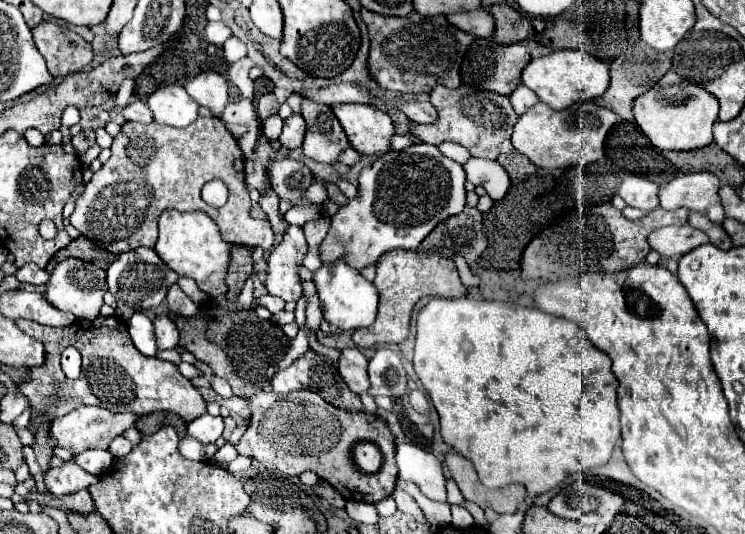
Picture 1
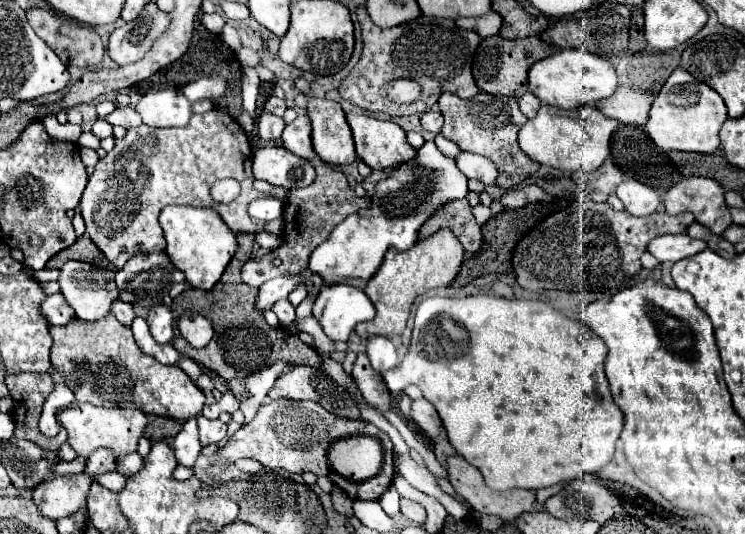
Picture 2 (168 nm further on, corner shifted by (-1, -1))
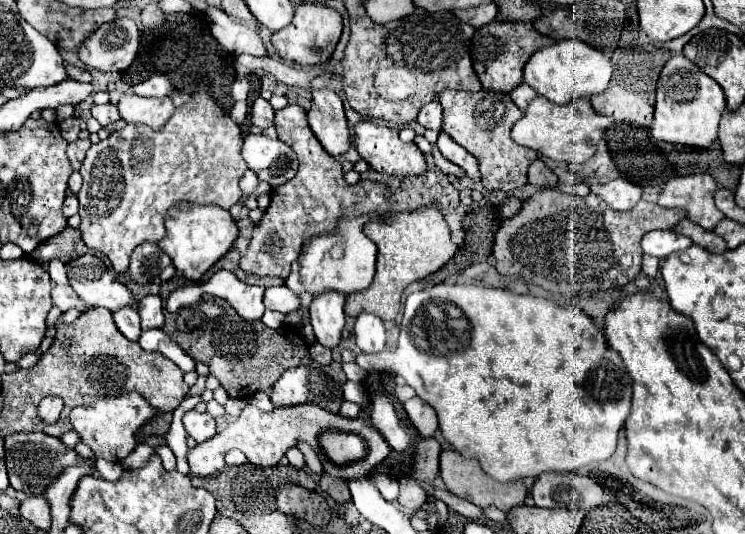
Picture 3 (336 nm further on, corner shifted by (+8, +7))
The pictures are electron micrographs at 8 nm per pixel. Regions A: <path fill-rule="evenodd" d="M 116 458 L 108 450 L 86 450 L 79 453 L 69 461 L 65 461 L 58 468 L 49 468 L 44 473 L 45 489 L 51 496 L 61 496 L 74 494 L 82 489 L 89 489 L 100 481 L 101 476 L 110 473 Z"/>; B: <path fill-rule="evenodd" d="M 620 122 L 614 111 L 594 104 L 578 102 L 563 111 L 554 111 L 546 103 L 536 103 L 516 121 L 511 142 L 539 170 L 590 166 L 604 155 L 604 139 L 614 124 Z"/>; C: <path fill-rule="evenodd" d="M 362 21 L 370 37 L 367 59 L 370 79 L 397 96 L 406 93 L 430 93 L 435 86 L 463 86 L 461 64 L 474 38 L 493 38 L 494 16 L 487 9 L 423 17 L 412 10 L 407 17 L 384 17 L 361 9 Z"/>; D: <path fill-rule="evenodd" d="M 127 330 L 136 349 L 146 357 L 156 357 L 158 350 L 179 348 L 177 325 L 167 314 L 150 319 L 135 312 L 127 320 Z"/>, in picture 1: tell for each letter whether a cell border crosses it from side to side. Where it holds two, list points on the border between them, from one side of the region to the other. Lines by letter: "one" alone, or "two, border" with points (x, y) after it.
A: two, border (73, 458), (85, 470), (100, 476)
B: one
C: two, border (447, 16), (446, 18), (451, 23), (475, 37)
D: two, border (152, 319), (154, 338), (158, 349)

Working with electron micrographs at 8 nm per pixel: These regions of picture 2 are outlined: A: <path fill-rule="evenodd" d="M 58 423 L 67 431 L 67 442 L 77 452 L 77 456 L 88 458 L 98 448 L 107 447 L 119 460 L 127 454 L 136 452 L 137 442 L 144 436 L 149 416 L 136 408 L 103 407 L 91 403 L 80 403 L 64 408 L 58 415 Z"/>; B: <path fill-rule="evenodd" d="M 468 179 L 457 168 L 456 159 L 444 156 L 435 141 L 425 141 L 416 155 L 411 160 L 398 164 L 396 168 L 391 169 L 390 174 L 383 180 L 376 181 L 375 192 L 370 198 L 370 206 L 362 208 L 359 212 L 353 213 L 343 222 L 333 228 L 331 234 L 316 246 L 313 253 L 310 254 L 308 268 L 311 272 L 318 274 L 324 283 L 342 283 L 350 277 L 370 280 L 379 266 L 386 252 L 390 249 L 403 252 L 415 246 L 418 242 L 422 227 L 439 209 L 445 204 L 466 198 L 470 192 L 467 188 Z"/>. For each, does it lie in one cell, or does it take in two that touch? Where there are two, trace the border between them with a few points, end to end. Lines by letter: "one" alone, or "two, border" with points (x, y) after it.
A: one
B: one

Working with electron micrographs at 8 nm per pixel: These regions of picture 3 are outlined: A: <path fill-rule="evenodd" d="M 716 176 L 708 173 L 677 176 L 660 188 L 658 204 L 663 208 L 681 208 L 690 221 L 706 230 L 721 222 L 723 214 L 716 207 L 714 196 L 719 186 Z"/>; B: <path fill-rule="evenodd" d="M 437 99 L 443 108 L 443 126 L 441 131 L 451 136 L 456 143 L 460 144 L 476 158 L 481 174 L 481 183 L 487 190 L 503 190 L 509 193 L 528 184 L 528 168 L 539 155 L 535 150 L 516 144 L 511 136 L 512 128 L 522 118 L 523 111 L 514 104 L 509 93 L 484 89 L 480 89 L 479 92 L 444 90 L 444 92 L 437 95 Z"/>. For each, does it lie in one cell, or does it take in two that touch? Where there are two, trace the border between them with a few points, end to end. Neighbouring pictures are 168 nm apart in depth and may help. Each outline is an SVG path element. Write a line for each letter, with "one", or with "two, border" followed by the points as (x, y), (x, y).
A: one
B: one

